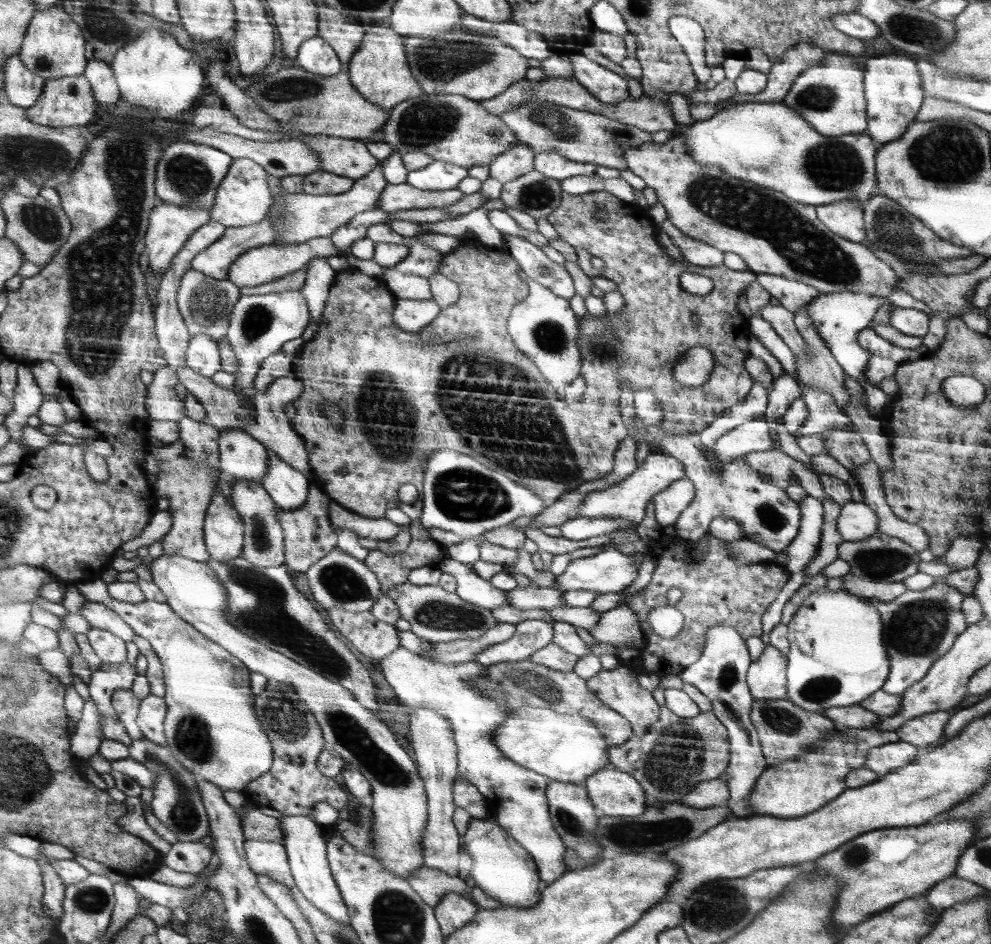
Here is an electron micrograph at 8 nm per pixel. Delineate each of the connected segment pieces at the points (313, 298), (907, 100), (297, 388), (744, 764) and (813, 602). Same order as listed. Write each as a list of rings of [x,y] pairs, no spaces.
[[[327,258],[309,260],[306,282],[300,288],[300,293],[306,299],[309,310],[309,325],[321,321],[330,288],[336,282],[336,274],[338,272],[328,265]]]
[[[904,53],[880,54],[866,60],[865,70],[866,98],[868,99],[868,129],[870,137],[879,144],[898,140],[906,126],[918,114],[924,98],[924,83],[917,59]]]
[[[291,372],[286,376],[277,378],[270,383],[267,390],[255,393],[253,406],[255,408],[255,417],[258,418],[256,424],[243,425],[243,431],[252,438],[261,442],[267,449],[274,451],[279,459],[287,462],[293,469],[296,469],[306,478],[311,476],[308,453],[306,452],[301,436],[293,430],[291,420],[285,413],[285,406],[300,396],[303,389],[302,381]]]
[[[720,625],[714,626],[706,632],[706,644],[704,644],[700,659],[679,674],[682,682],[692,684],[710,700],[712,714],[716,714],[728,730],[732,758],[728,769],[722,775],[722,780],[726,780],[729,788],[729,799],[726,804],[734,818],[752,814],[751,804],[747,798],[751,795],[759,776],[768,768],[757,730],[750,718],[751,706],[754,701],[750,688],[748,688],[748,682],[746,682],[747,670],[751,664],[748,644],[737,636],[736,630]]]
[[[820,589],[802,601],[787,624],[790,653],[786,700],[801,709],[821,713],[828,708],[859,704],[882,689],[890,660],[882,644],[881,614],[864,598],[848,591]]]

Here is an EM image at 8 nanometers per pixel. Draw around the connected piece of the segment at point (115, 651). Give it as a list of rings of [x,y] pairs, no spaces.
[[[94,627],[87,635],[97,654],[106,664],[124,664],[128,662],[128,646],[126,640],[104,630],[104,628]]]

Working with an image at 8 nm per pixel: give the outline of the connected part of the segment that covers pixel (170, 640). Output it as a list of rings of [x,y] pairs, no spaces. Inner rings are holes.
[[[103,578],[96,582],[78,583],[78,587],[92,602],[104,603],[122,615],[139,636],[150,640],[161,657],[168,688],[166,700],[169,713],[165,731],[169,747],[194,775],[221,786],[225,791],[242,791],[250,782],[269,773],[274,758],[273,748],[254,710],[254,698],[250,692],[250,670],[240,659],[220,644],[208,640],[194,624],[187,622],[167,602],[146,600],[133,603],[114,598],[109,591],[109,584]]]

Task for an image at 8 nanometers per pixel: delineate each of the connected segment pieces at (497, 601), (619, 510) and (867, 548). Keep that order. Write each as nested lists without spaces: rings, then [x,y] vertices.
[[[446,558],[439,568],[443,573],[454,576],[457,582],[455,593],[462,600],[487,608],[489,611],[508,603],[507,592],[492,586],[490,581],[480,578],[473,571],[471,564],[462,564],[457,560]]]
[[[663,451],[651,453],[644,459],[642,466],[637,467],[622,482],[611,486],[608,490],[593,490],[589,492],[588,496],[583,500],[581,508],[579,508],[579,517],[620,517],[638,524],[645,517],[645,508],[651,498],[682,477],[686,477],[685,468],[677,458]]]
[[[878,531],[859,541],[844,541],[838,547],[837,558],[848,562],[849,572],[856,577],[886,582],[903,582],[907,576],[919,571],[918,563],[921,561],[919,551],[907,542]]]

